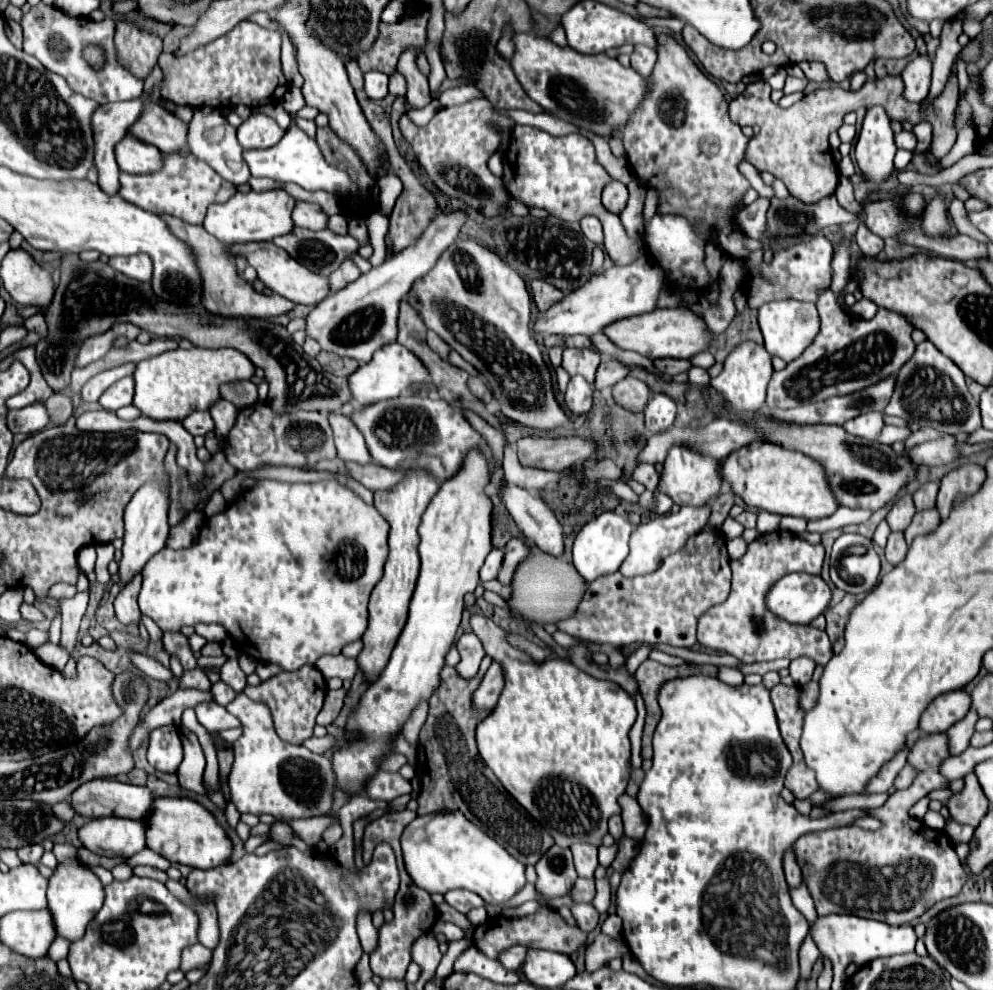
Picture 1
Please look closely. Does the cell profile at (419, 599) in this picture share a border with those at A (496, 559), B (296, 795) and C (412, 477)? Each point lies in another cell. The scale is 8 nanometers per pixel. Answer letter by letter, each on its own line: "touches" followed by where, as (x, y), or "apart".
A: touches (482, 564)
B: touches (333, 771)
C: touches (414, 588)

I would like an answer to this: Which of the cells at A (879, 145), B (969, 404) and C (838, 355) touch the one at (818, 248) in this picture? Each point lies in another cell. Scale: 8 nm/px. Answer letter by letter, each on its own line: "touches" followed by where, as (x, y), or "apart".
A: apart
B: apart
C: touches (818, 292)

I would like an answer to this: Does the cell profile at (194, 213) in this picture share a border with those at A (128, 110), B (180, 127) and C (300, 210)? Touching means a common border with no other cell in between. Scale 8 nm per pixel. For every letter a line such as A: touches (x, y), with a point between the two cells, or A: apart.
A: touches (119, 182)
B: touches (174, 151)
C: apart

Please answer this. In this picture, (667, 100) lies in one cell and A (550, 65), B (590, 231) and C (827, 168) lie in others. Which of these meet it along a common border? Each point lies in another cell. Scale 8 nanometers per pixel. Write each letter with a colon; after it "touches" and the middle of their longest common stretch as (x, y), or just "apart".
A: touches (637, 105)
B: apart
C: touches (730, 118)

